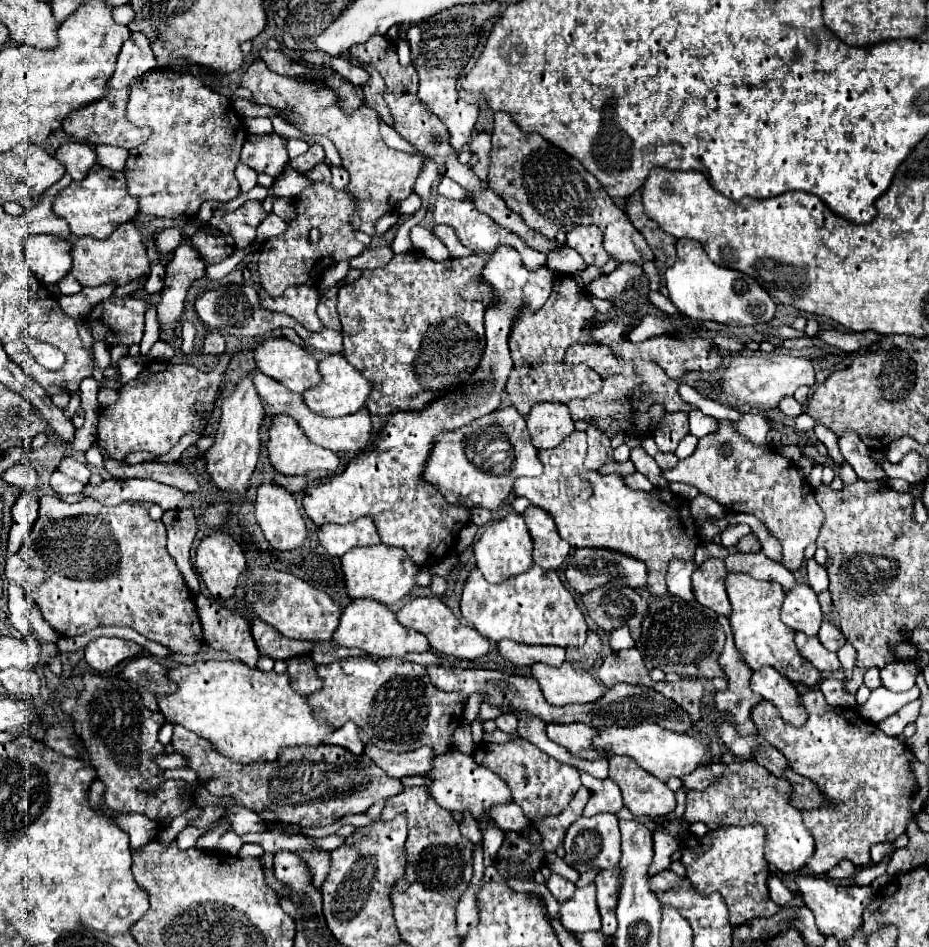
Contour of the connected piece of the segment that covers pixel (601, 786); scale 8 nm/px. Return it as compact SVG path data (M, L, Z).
M581 774L581 780L583 780L583 786L591 790L591 798L589 798L585 812L583 812L585 816L593 816L593 814L599 814L599 812L617 814L623 808L621 790L611 778L597 780L589 774Z

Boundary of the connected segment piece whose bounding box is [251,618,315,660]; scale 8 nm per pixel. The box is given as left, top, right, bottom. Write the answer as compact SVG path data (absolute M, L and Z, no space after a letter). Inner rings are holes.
M261 618L251 620L251 634L257 644L257 650L263 656L269 656L273 660L289 660L293 656L311 654L315 642L293 642L285 638L283 634L277 634L269 624L261 622Z

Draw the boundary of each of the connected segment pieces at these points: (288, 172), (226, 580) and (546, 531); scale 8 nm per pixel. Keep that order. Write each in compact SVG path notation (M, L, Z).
M289 166L285 168L283 176L279 176L273 184L273 190L271 194L277 194L277 196L285 196L285 198L295 198L301 190L305 190L309 184L313 184L313 180L305 174L299 174L295 170L291 170Z
M213 532L197 546L195 566L209 592L219 600L227 600L235 594L239 576L245 570L245 556L233 536Z
M529 506L523 512L523 518L533 538L533 560L545 570L557 570L571 550L569 542L557 534L555 522L545 510Z

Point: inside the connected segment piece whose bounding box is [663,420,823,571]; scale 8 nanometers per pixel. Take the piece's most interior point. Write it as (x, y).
(752, 479)

